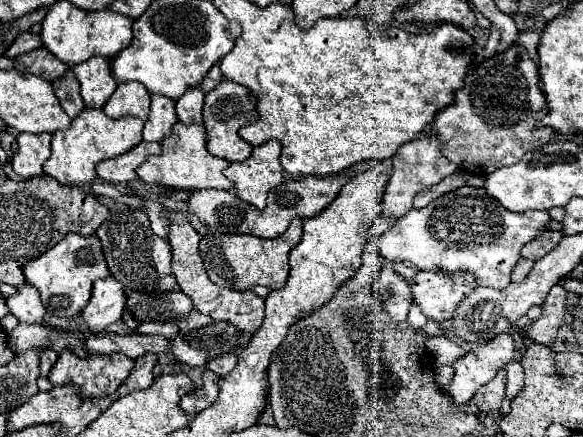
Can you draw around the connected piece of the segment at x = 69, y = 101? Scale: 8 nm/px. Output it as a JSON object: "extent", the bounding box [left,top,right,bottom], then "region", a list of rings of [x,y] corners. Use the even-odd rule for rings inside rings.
{"extent":[51,69,85,119],"region":[[[67,69],[65,75],[61,75],[59,79],[55,79],[51,85],[55,89],[57,99],[61,101],[61,107],[65,109],[65,113],[71,119],[85,109],[85,103],[83,103],[81,93],[79,93],[79,81],[75,79],[73,69]]]}

